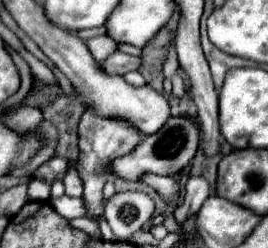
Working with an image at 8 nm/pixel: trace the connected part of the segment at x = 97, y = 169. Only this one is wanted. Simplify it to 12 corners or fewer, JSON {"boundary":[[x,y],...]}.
{"boundary":[[84,111],[76,171],[88,217],[104,219],[108,163],[140,143],[118,119]]}

